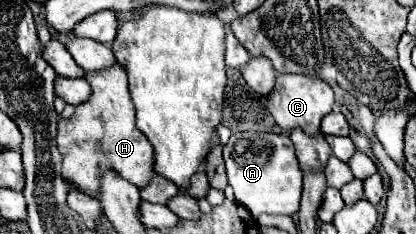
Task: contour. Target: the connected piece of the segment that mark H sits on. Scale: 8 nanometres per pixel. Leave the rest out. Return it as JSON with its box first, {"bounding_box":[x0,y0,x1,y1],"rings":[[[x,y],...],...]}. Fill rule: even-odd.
{"bounding_box":[57,64,153,198],"rings":[[[121,64],[103,72],[85,74],[91,84],[91,100],[77,106],[69,120],[59,118],[57,146],[63,154],[63,170],[67,182],[75,184],[77,190],[95,198],[101,188],[101,176],[107,170],[117,172],[121,178],[137,186],[139,190],[149,186],[153,180],[153,146],[143,132],[135,126],[135,108],[127,88],[127,74]]]}

